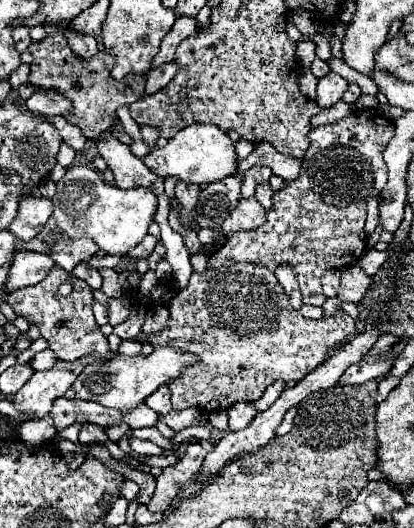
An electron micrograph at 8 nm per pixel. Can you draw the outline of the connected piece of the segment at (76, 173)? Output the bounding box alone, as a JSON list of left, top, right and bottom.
[53,165,157,255]

